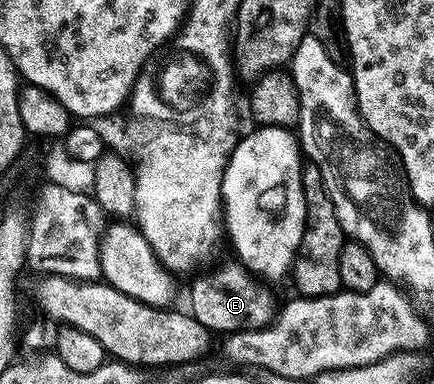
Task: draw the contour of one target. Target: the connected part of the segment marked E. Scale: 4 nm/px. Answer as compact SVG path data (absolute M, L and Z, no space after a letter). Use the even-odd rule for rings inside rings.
M231 261L227 267L191 285L189 314L212 333L258 331L262 327L269 327L276 318L276 303L274 307L274 295L265 286L269 287L255 278L241 263Z

